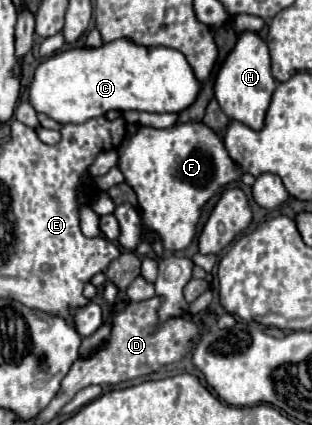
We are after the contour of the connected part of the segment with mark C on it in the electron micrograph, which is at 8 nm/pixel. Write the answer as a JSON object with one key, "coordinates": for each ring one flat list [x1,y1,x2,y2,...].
{"coordinates":[[113,40,101,48,71,48,47,58,35,70,35,78,29,88,29,102,39,114,47,114,57,122,83,124,91,118,103,116,109,110,141,110,141,112,171,112,179,114,187,110,199,96,201,82,197,80,187,58,173,48,143,48,131,40]]}

